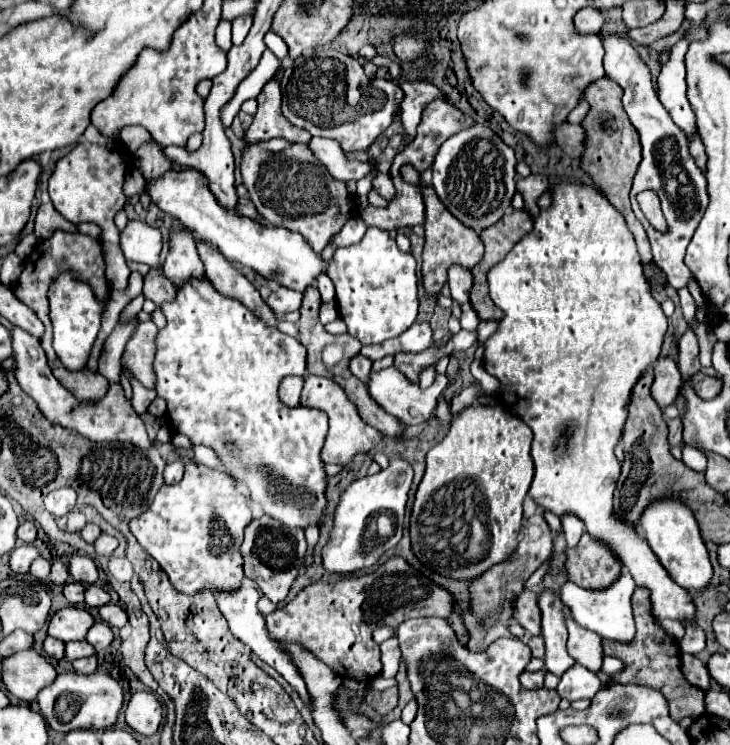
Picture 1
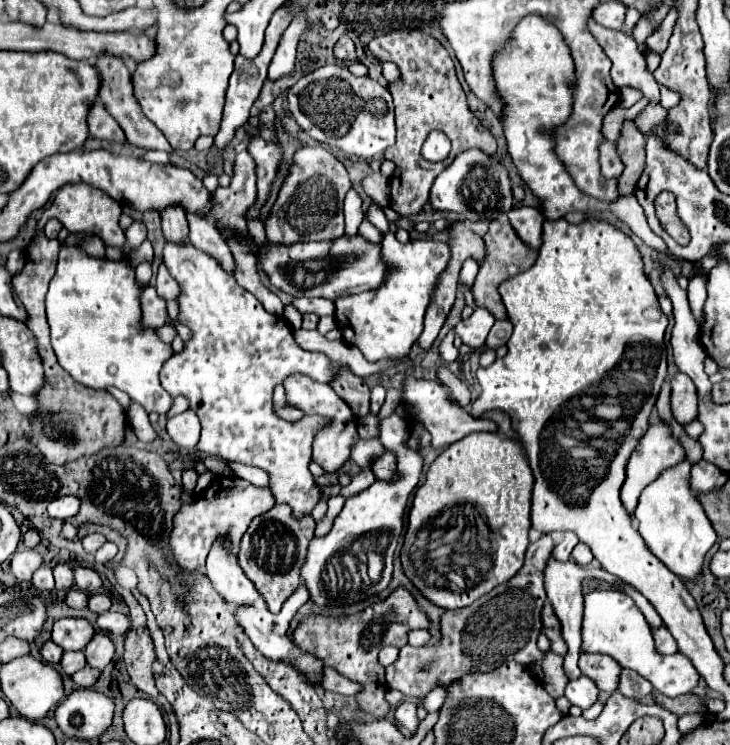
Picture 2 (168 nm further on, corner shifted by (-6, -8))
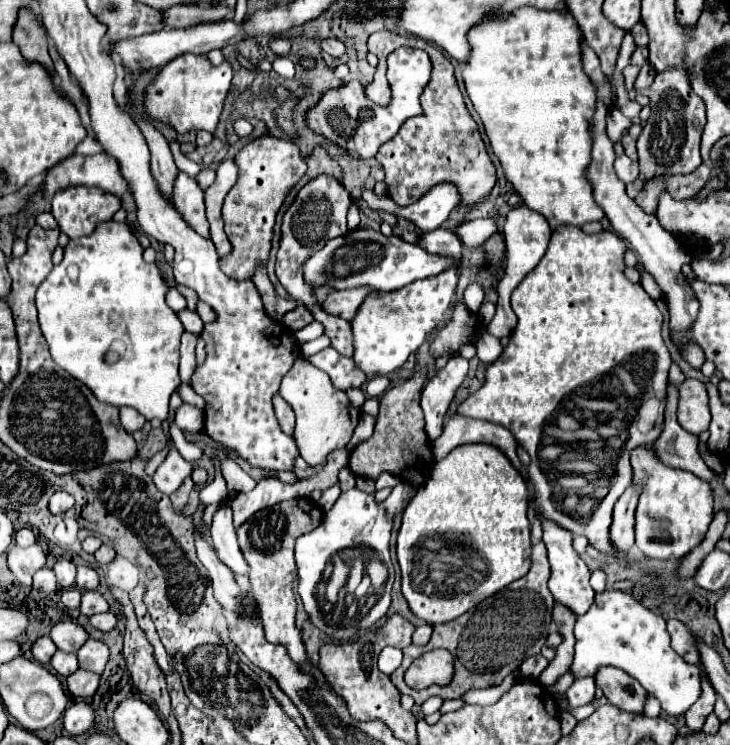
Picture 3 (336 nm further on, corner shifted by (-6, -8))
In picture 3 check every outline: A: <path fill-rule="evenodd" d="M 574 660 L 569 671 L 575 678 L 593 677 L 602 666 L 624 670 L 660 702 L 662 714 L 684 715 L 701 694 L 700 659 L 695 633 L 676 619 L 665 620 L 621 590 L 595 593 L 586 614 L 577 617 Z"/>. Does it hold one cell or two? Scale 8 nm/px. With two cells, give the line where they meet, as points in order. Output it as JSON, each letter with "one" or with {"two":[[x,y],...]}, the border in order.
{"A":{"two":[[667,620],[666,631],[669,636],[670,647],[687,661],[699,666]]}}

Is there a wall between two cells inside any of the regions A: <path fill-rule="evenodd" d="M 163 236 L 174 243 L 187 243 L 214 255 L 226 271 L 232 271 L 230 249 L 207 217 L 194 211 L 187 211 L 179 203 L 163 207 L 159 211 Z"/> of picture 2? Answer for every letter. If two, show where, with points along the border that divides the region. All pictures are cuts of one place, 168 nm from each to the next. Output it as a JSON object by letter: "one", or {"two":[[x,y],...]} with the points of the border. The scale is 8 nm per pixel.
{"A":{"two":[[187,211],[185,217],[188,241]]}}

